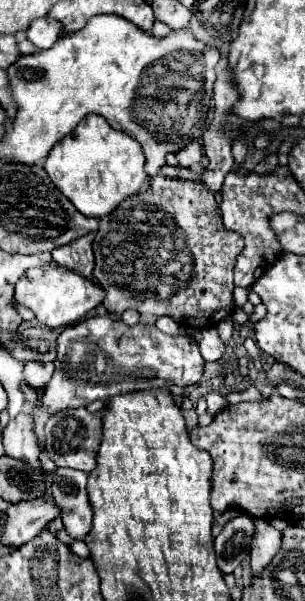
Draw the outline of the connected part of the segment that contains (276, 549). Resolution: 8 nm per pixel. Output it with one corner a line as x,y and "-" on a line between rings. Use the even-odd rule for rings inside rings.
260,518
260,524
256,524
256,536
252,540
252,576
260,578
274,564
274,558
280,552
282,532
278,532
270,524
264,524
264,520

